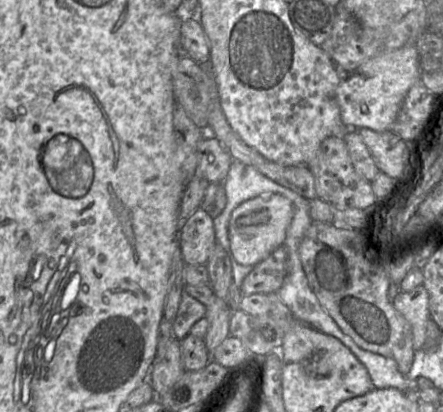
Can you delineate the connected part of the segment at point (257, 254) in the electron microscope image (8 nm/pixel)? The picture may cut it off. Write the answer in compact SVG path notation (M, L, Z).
M263 193L237 206L232 211L228 226L230 252L235 261L240 265L254 267L265 260L284 244L292 218L291 201L276 193Z

